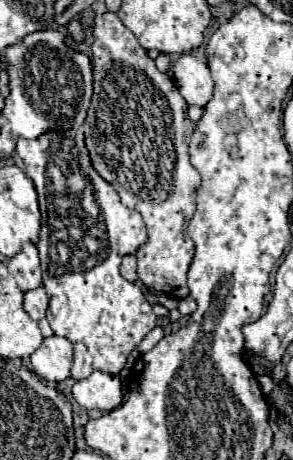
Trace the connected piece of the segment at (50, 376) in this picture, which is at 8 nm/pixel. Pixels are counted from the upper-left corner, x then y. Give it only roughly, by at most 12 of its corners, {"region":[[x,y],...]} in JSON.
{"region":[[51,336],[31,354],[47,382],[69,378],[73,344]]}

